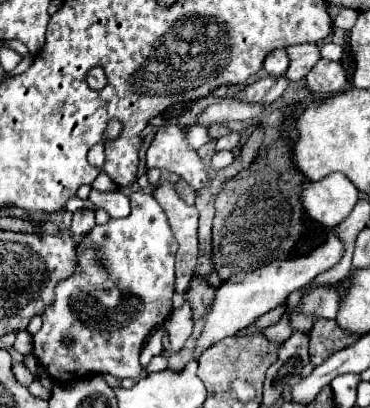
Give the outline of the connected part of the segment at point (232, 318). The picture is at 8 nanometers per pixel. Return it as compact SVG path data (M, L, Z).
M329 228L325 242L321 246L317 246L313 252L309 252L307 256L274 260L269 262L267 266L261 266L259 270L253 270L253 272L247 272L247 274L235 274L229 280L223 280L223 284L221 284L217 296L215 296L213 310L207 316L203 334L197 340L195 360L199 358L199 354L203 350L207 350L209 346L217 344L219 340L223 340L227 336L233 336L235 332L251 326L259 316L263 316L265 312L273 310L283 300L287 300L287 296L291 292L303 288L303 284L309 284L315 276L333 268L341 260L343 252L345 252L343 240L339 238L335 228Z

